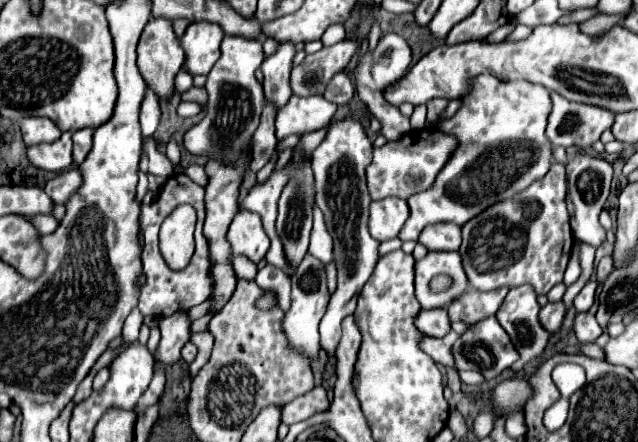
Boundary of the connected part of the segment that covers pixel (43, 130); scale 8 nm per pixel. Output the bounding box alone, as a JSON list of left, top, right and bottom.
[22,118,62,146]

